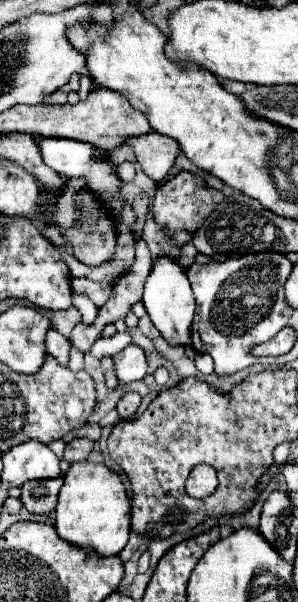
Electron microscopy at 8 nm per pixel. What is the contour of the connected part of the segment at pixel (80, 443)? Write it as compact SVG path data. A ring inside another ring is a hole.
M73 438L65 446L65 460L71 462L71 464L73 462L83 462L91 454L91 450L93 450L93 440L89 440L89 438Z

